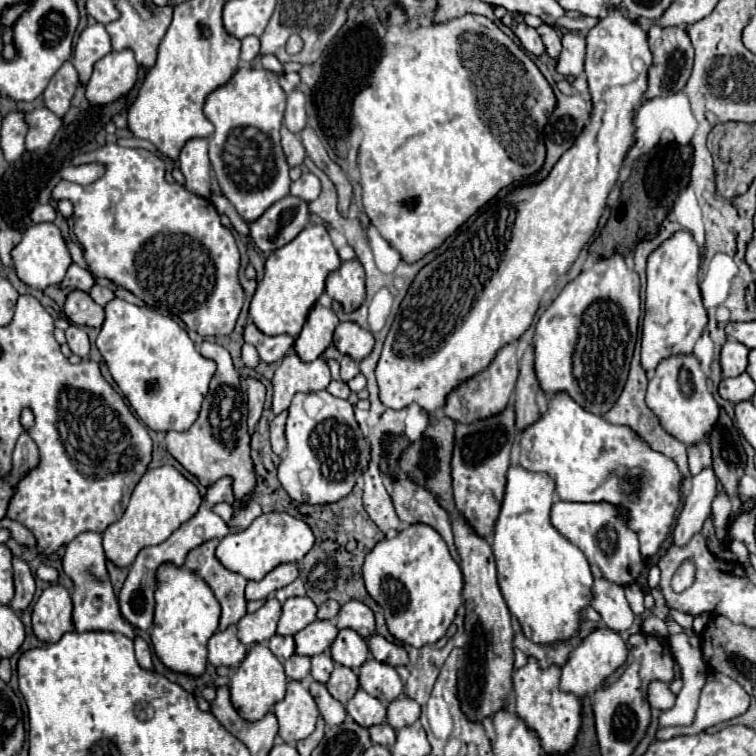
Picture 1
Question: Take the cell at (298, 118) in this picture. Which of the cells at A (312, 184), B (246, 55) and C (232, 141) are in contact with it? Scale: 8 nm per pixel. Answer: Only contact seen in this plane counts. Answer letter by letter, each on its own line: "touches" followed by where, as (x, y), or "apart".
A: apart
B: apart
C: touches (284, 109)

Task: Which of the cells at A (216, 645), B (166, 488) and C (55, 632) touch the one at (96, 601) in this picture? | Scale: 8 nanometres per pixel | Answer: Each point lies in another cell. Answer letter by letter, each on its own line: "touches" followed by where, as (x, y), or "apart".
A: apart
B: touches (103, 546)
C: touches (71, 610)

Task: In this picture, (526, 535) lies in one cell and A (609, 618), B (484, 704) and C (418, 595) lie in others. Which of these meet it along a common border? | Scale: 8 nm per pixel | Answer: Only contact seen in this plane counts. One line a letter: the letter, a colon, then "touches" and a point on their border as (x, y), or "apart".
A: touches (590, 590)
B: touches (498, 583)
C: apart

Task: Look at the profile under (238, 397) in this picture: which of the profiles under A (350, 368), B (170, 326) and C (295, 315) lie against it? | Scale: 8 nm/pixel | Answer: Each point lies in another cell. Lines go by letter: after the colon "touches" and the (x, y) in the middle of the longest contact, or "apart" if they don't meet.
A: apart
B: touches (205, 394)
C: apart

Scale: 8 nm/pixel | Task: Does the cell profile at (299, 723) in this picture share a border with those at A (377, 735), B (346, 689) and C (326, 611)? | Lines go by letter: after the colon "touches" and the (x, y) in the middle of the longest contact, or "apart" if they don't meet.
A: apart
B: apart
C: apart

